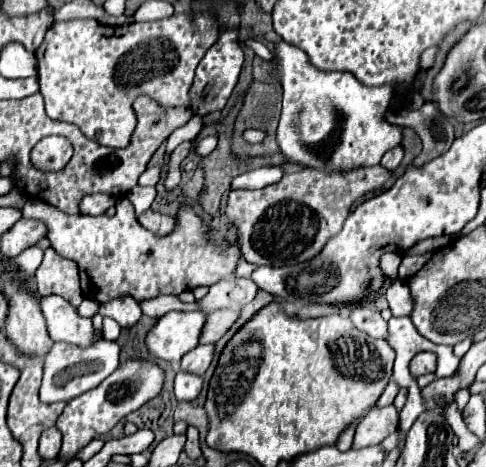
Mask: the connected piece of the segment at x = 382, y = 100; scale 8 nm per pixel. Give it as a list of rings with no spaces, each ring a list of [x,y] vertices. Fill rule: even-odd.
[[[276,43],[276,73],[280,83],[284,85],[284,103],[282,103],[282,117],[278,125],[278,145],[280,151],[302,165],[320,169],[324,173],[344,173],[354,167],[370,167],[378,165],[383,155],[402,140],[403,127],[389,124],[384,115],[394,93],[392,85],[382,87],[368,87],[360,83],[352,73],[346,71],[320,71],[316,69],[308,55],[290,43]]]

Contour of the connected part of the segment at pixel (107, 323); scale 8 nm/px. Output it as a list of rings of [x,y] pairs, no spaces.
[[[104,319],[104,339],[116,341],[120,335],[120,325],[114,319]]]

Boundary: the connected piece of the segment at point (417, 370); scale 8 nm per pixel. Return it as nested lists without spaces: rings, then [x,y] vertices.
[[[418,353],[410,363],[410,373],[414,377],[420,377],[424,373],[436,373],[436,355],[434,353]]]

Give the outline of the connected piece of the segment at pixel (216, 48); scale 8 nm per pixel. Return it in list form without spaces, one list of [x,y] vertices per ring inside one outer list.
[[[238,28],[228,29],[224,31],[218,41],[206,51],[204,59],[200,61],[198,69],[196,69],[196,77],[194,77],[194,85],[192,85],[192,111],[206,115],[218,109],[224,109],[226,99],[230,97],[234,85],[238,83],[238,75],[240,75],[240,67],[244,63],[244,52],[239,44]]]

